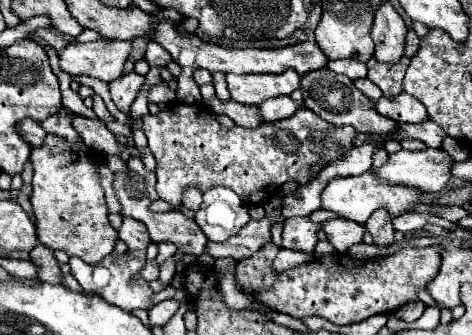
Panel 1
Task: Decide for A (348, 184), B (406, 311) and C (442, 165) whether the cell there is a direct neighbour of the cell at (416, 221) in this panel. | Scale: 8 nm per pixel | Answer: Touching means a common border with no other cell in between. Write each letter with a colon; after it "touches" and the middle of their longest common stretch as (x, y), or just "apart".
A: touches (403, 213)
B: apart
C: apart

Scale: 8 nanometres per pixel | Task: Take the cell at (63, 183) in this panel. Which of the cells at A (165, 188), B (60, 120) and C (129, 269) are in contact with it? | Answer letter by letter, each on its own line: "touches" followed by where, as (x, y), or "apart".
A: apart
B: touches (63, 137)
C: touches (87, 262)

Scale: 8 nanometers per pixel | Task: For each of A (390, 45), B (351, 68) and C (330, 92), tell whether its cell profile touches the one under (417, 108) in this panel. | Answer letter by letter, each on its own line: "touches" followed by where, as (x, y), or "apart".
A: apart
B: apart
C: touches (383, 114)

